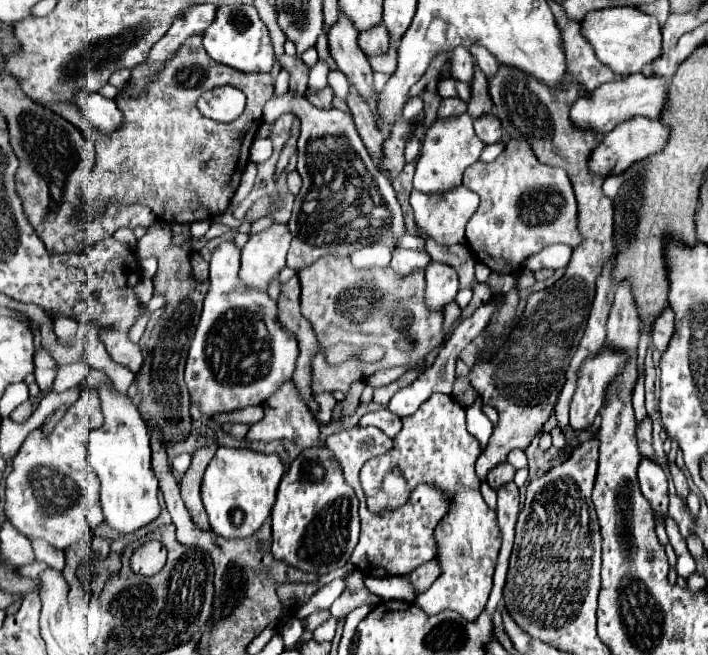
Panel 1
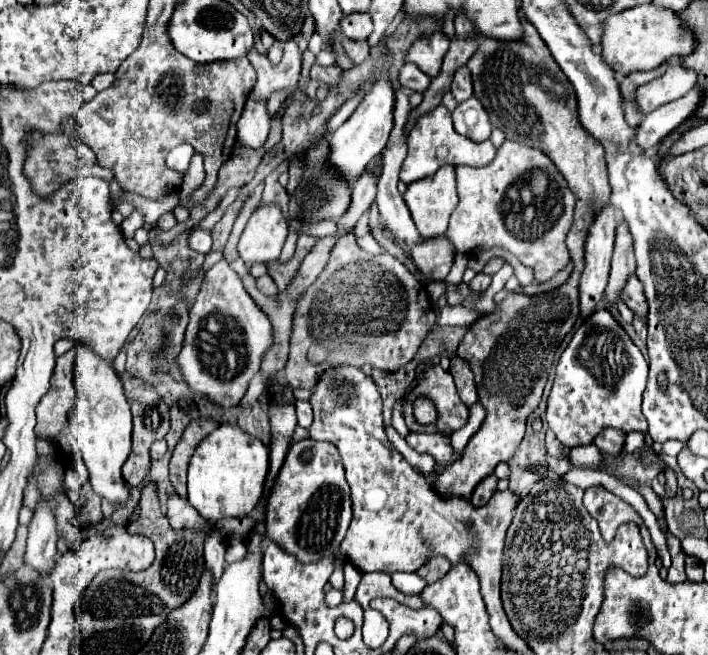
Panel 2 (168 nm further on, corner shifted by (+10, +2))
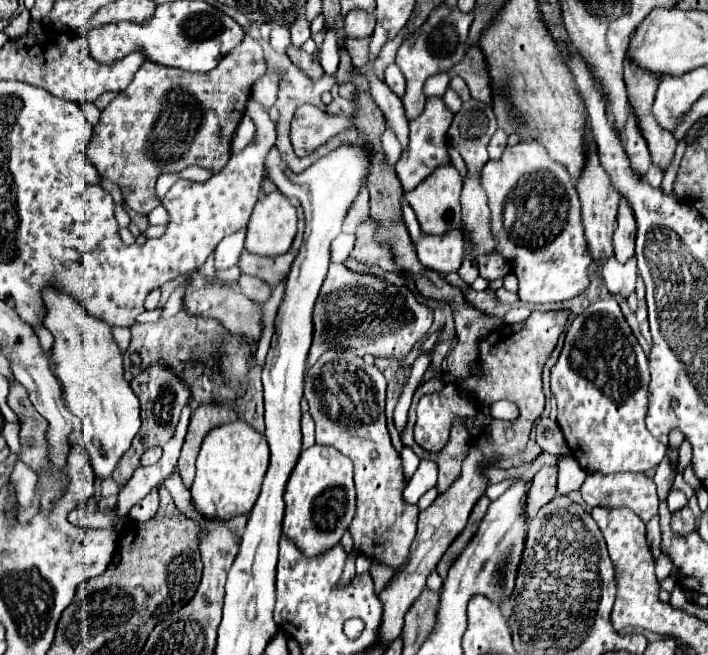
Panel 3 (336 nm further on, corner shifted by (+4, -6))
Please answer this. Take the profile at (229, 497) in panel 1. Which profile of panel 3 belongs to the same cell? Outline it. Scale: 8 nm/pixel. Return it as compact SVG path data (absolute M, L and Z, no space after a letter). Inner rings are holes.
M242 420L218 426L208 432L198 454L196 478L190 488L194 506L204 516L218 520L230 520L240 514L250 514L260 496L260 486L268 470L268 456L270 454L266 438Z

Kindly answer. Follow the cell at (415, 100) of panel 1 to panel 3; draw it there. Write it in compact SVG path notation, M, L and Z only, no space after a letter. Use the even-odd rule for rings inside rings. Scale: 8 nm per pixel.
M438 74L438 76L432 76L430 80L426 80L424 84L424 96L426 98L442 98L446 88L448 88L448 82L450 82L450 76L448 74Z

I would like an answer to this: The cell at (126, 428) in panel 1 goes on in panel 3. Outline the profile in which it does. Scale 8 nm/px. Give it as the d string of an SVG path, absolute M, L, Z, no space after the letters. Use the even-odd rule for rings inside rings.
M54 290L42 292L42 298L46 304L44 326L54 336L52 360L64 386L66 406L82 420L82 440L96 478L108 480L140 428L140 402L124 378L122 352L112 338L110 326L88 316L76 300Z

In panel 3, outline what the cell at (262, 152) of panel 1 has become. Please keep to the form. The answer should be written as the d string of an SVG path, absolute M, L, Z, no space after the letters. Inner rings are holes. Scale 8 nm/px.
M266 72L258 84L254 84L254 102L258 102L266 112L274 106L276 102L276 92L278 92L278 74L276 72Z

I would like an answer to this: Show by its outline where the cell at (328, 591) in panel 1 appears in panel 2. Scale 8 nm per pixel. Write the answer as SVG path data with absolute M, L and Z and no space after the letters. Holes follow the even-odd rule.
M396 572L392 576L392 584L396 586L396 590L404 592L404 594L420 594L428 584L424 578L420 578L418 574L406 574L406 572Z

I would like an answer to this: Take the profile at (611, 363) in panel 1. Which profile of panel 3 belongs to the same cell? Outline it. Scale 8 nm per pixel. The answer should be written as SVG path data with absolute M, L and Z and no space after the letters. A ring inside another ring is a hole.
M614 298L592 304L572 320L566 330L564 350L552 368L552 394L558 402L558 426L584 470L646 472L664 458L666 446L652 436L645 424L648 384L648 358ZM622 454L624 460L628 454L628 468L626 462L622 468Z

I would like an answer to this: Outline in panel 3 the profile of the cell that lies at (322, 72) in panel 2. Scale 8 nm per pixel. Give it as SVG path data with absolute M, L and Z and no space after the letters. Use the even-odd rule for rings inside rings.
M288 48L288 56L290 60L312 80L320 80L324 76L324 70L320 66L320 62L312 56L312 54L306 54L304 50L298 50L298 48Z

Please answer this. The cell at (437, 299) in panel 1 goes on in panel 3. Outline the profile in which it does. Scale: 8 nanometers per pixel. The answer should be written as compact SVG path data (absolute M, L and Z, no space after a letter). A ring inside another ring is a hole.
M458 230L446 232L446 236L422 236L416 242L418 260L438 272L438 274L450 274L456 272L464 258L464 240Z

